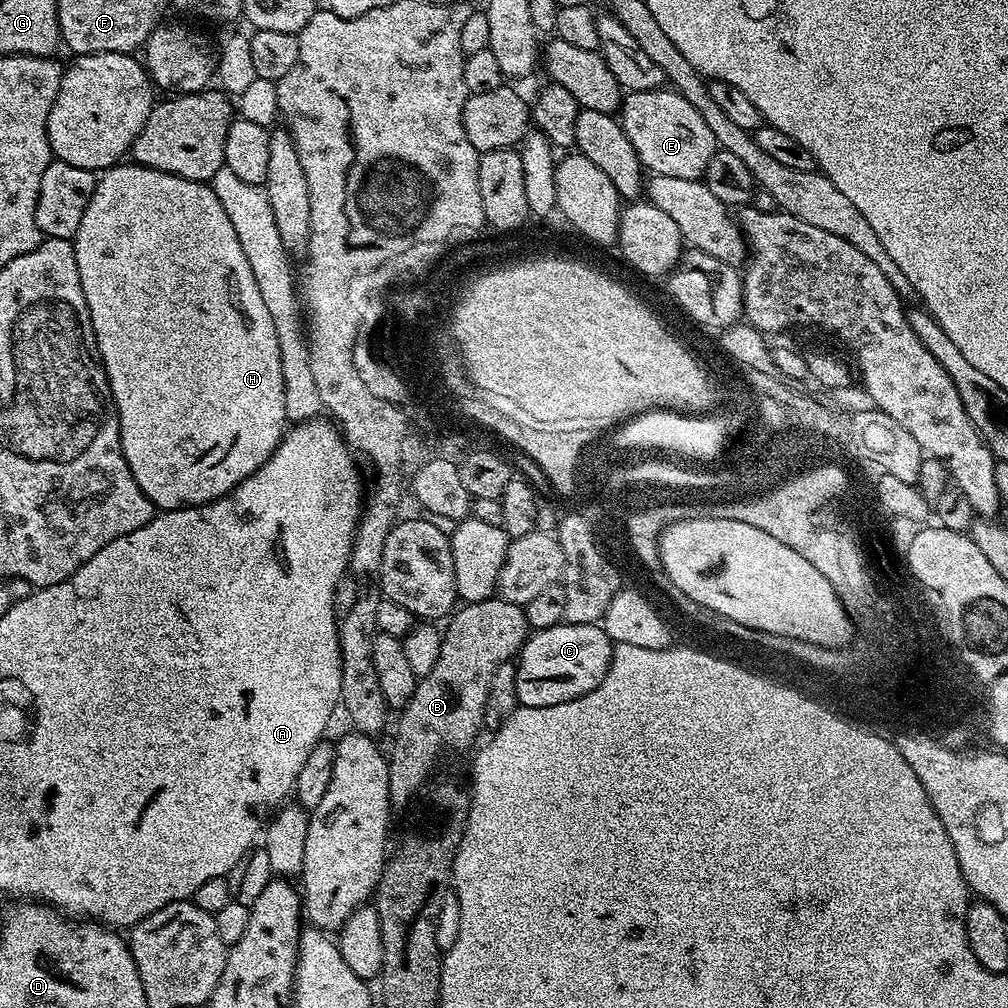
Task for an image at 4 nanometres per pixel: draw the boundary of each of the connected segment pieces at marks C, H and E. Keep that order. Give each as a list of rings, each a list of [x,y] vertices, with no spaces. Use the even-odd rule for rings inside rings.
[[[599,623],[565,624],[535,629],[515,661],[519,707],[550,707],[590,694],[606,678],[614,641]]]
[[[135,162],[114,164],[99,173],[90,206],[86,206],[86,214],[82,214],[82,226],[78,226],[72,245],[78,262],[82,294],[90,310],[90,322],[94,326],[100,357],[120,415],[122,454],[134,474],[134,482],[138,482],[142,494],[146,494],[149,502],[160,510],[193,508],[222,498],[272,457],[289,423],[286,390],[282,382],[282,358],[278,354],[278,334],[274,334],[274,321],[262,303],[262,294],[258,294],[250,262],[246,262],[246,253],[238,242],[238,234],[226,210],[222,210],[222,202],[218,202],[214,190],[207,183],[187,180]]]
[[[668,86],[627,93],[618,109],[618,119],[640,163],[657,176],[670,174],[670,178],[701,179],[710,158],[718,151],[714,134],[702,114]]]

